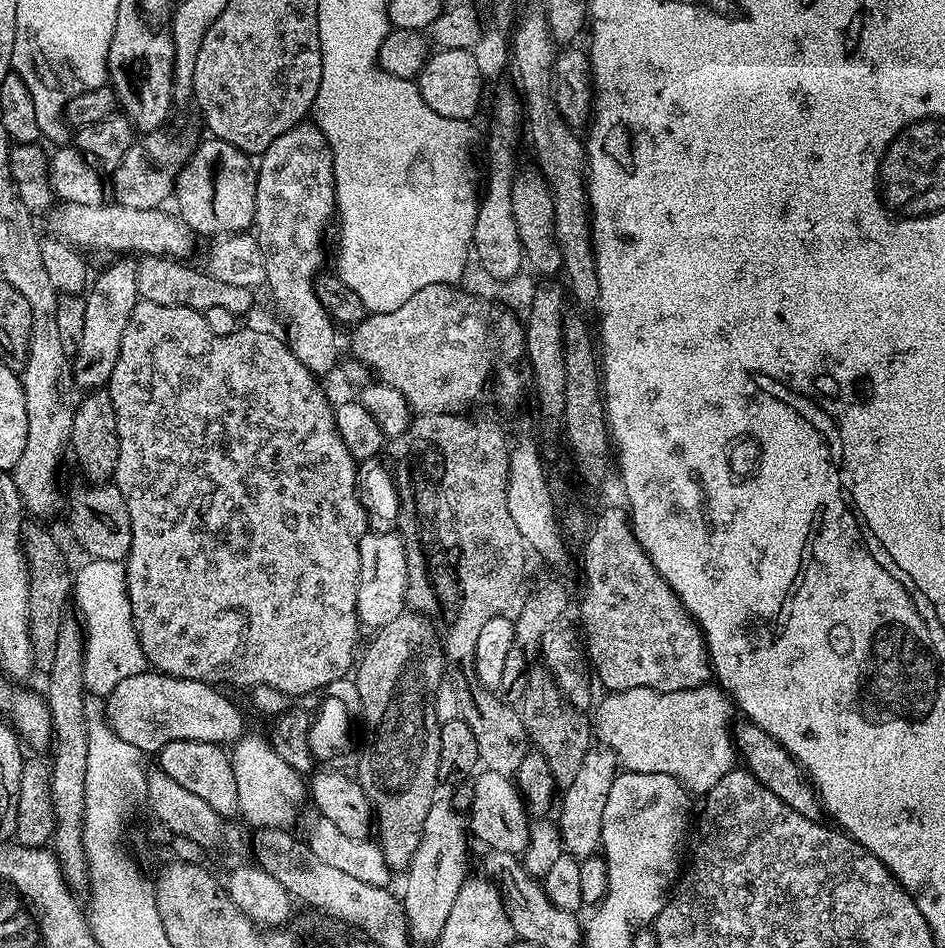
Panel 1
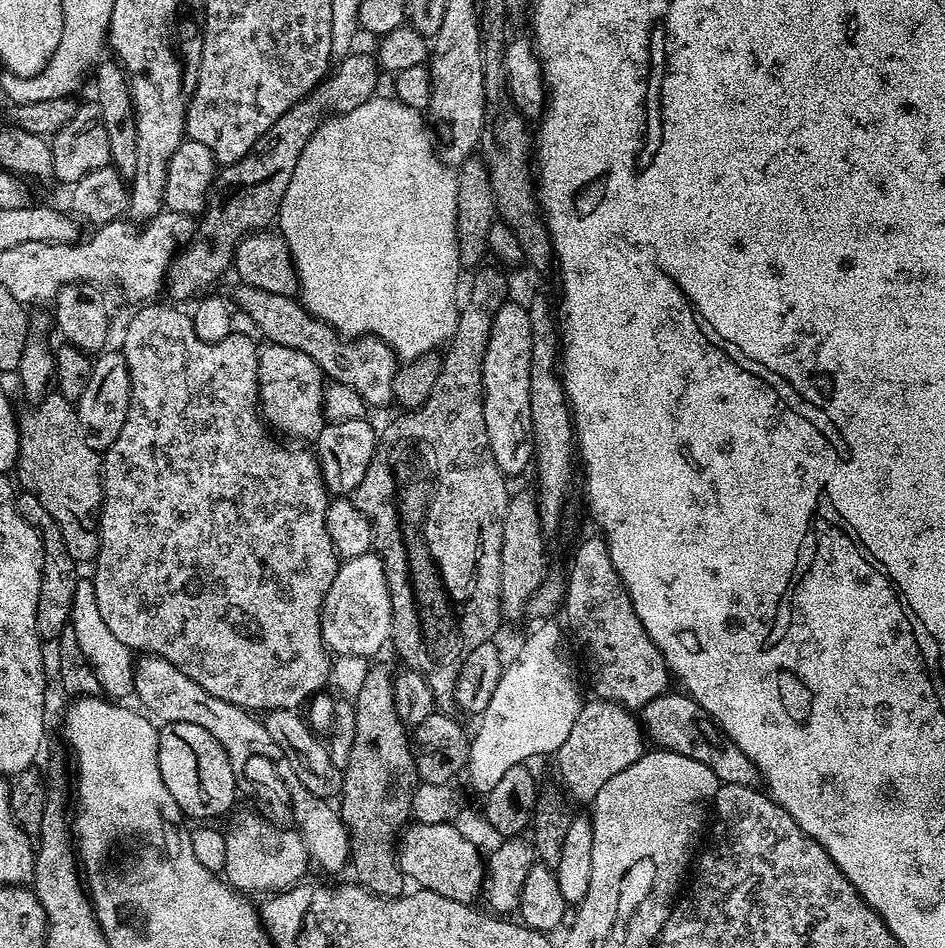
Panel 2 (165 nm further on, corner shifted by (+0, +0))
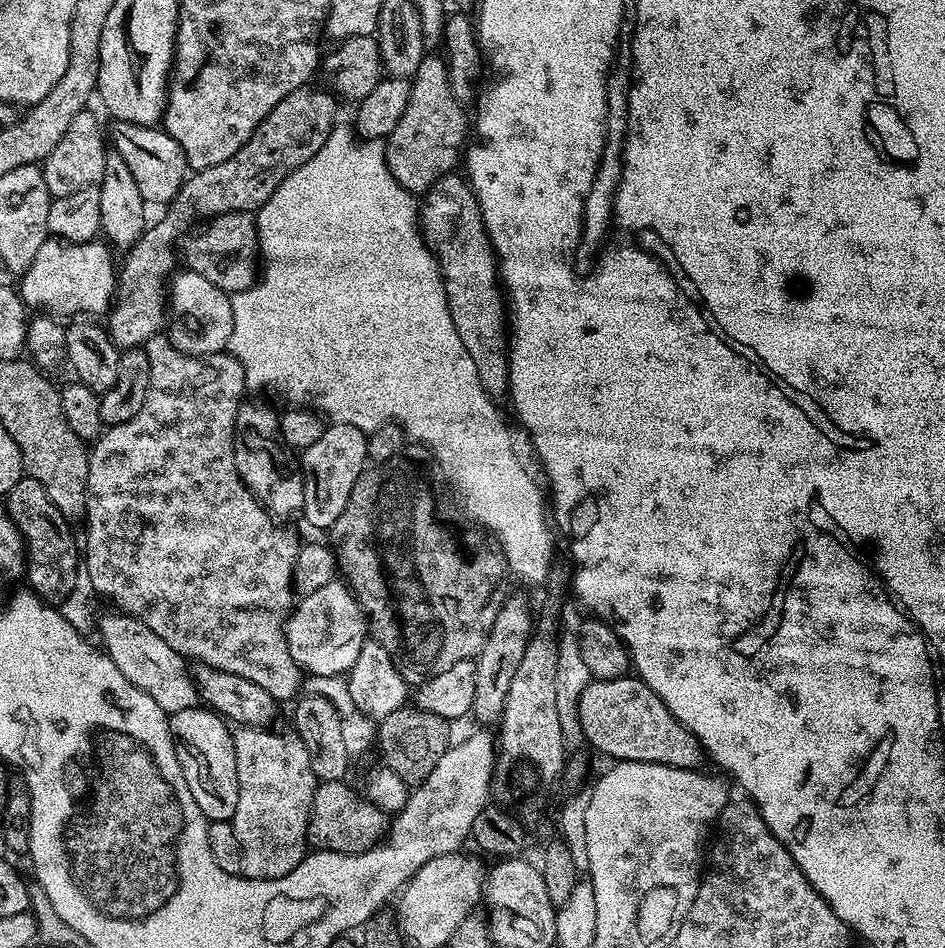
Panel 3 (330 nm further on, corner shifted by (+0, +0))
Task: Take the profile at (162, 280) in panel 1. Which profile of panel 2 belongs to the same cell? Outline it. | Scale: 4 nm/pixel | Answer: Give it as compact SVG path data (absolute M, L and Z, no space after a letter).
M241 283L239 287L236 300L234 299L235 307L252 319L256 332L264 335L263 339L267 343L290 346L310 354L310 358L318 362L329 381L350 386L350 390L358 390L365 405L372 407L373 404L376 408L384 408L388 403L393 403L398 357L384 340L378 336L345 338L325 320L310 315L296 296L270 294L245 283Z

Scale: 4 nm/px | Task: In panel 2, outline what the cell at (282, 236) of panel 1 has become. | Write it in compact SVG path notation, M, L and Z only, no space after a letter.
M265 343L259 349L259 353L260 415L265 425L275 430L281 437L293 436L296 442L315 441L316 435L324 429L326 423L324 371L320 369L318 362L314 362L314 358L310 358L310 354L290 346Z

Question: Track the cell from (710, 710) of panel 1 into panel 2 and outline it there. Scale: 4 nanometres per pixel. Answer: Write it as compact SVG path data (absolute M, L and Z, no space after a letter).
M592 698L589 704L588 701L581 703L578 719L566 742L562 742L562 746L554 753L556 768L560 771L559 783L571 799L573 796L576 800L591 802L598 790L602 790L602 786L614 778L614 774L622 774L622 770L638 762L645 751L646 733L639 719L621 704Z

